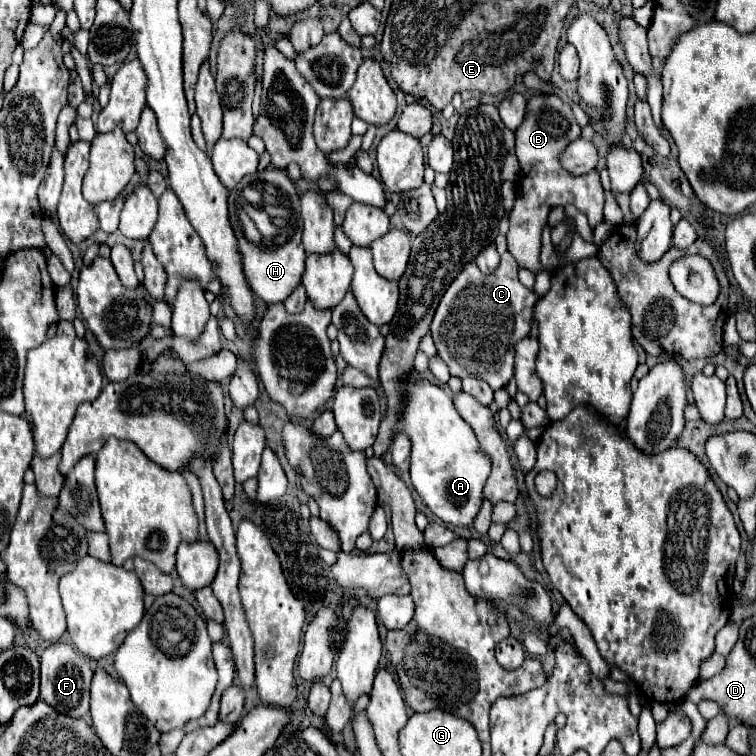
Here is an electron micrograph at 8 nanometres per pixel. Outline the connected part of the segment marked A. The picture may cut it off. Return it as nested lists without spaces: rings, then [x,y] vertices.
[[[407,378],[405,388],[407,388],[407,400],[405,400],[405,408],[401,412],[401,428],[409,434],[409,438],[413,442],[413,450],[411,450],[413,488],[419,492],[419,496],[431,508],[431,512],[437,518],[441,518],[445,524],[469,526],[469,524],[473,524],[477,512],[481,510],[483,486],[491,472],[491,460],[481,450],[473,428],[469,428],[469,424],[455,410],[453,398],[449,392],[445,392],[443,388],[427,382],[427,380],[417,382],[415,378]]]

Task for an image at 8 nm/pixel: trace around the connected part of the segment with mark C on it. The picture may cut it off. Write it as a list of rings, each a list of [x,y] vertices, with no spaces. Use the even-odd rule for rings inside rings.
[[[505,252],[501,256],[501,264],[493,274],[481,274],[475,262],[469,262],[453,280],[453,284],[445,290],[433,322],[431,322],[431,336],[437,346],[437,354],[443,358],[443,362],[449,366],[451,376],[465,378],[475,376],[485,380],[493,390],[503,388],[513,378],[513,362],[515,362],[515,344],[517,340],[523,340],[531,332],[533,324],[533,304],[537,304],[539,296],[531,290],[527,290],[519,278],[517,278],[519,264],[515,258]],[[485,316],[513,316],[513,332],[507,328],[507,336],[501,336],[501,340],[489,340],[489,336],[483,336],[485,328]],[[459,338],[475,338],[481,342],[481,352],[471,352],[471,344],[459,344]]]

